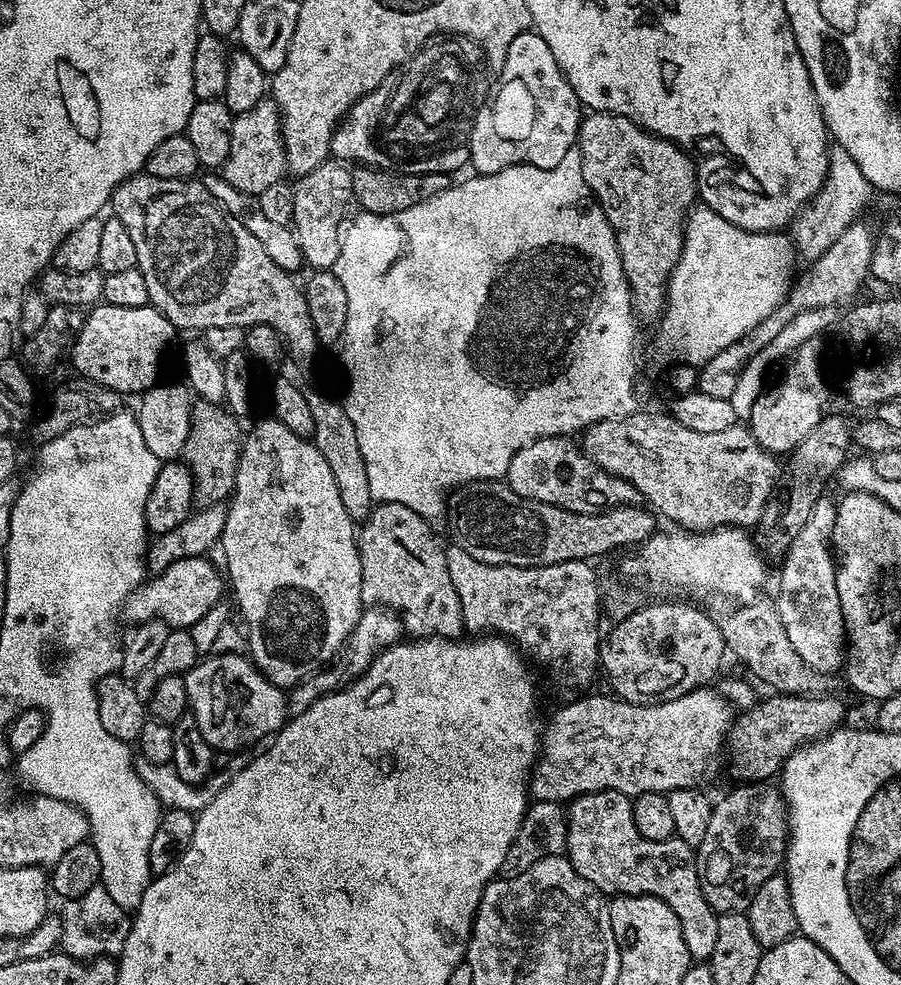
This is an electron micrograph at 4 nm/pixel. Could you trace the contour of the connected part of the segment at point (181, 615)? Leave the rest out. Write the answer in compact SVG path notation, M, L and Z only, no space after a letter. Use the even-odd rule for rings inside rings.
M207 555L191 556L190 558L182 558L178 562L174 562L170 566L166 566L166 570L155 573L151 578L145 579L135 590L133 590L126 599L124 599L124 607L122 616L132 620L133 625L141 624L147 620L164 620L168 623L169 628L173 630L188 630L193 624L196 624L207 614L207 612L218 603L221 603L225 588L226 580L222 575L221 569L213 564Z

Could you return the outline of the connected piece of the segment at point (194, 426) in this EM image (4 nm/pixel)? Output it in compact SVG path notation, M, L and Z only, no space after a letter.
M197 399L191 405L192 424L189 426L189 437L186 438L182 463L188 467L192 475L192 499L196 508L209 508L223 503L231 497L236 486L236 471L240 461L240 446L242 443L242 428L238 425L237 417L233 416L228 408L220 404L212 404L208 400Z

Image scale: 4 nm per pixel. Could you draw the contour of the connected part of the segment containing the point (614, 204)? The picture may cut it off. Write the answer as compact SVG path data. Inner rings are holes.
M592 112L585 115L580 122L578 147L582 158L582 178L586 178L616 235L622 268L632 292L632 307L635 308L637 317L644 319L645 316L648 320L659 321L666 311L672 271L684 249L684 226L688 213L698 200L697 165L679 144L646 131L624 116L615 116L613 112Z

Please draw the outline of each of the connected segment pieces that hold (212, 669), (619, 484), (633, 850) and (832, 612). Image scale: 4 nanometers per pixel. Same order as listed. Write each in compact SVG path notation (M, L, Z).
M209 655L185 672L183 678L190 715L198 722L202 738L214 750L235 753L251 749L251 744L263 736L279 732L289 719L285 693L268 681L247 655Z
M547 436L530 442L510 458L506 482L514 494L538 502L553 504L571 512L595 512L620 508L623 504L636 504L640 491L622 478L601 472L596 463L585 454L579 443L568 436Z
M612 789L584 793L572 800L567 805L566 811L568 813L566 859L574 866L574 870L578 870L578 874L582 874L582 878L591 882L599 892L617 896L653 896L666 902L666 906L670 906L670 910L678 914L678 922L686 938L686 950L692 955L693 961L711 961L718 939L718 914L702 894L695 851L686 846L686 842L675 838L662 842L642 838L642 834L638 834L638 826L634 826L632 800L625 793L618 793Z
M828 494L821 495L806 518L806 526L798 530L798 538L782 557L780 568L780 593L774 596L778 614L782 614L782 626L794 645L794 650L814 670L839 673L846 664L846 633L842 606L838 602L836 562L832 550L832 535L836 525L837 501Z

